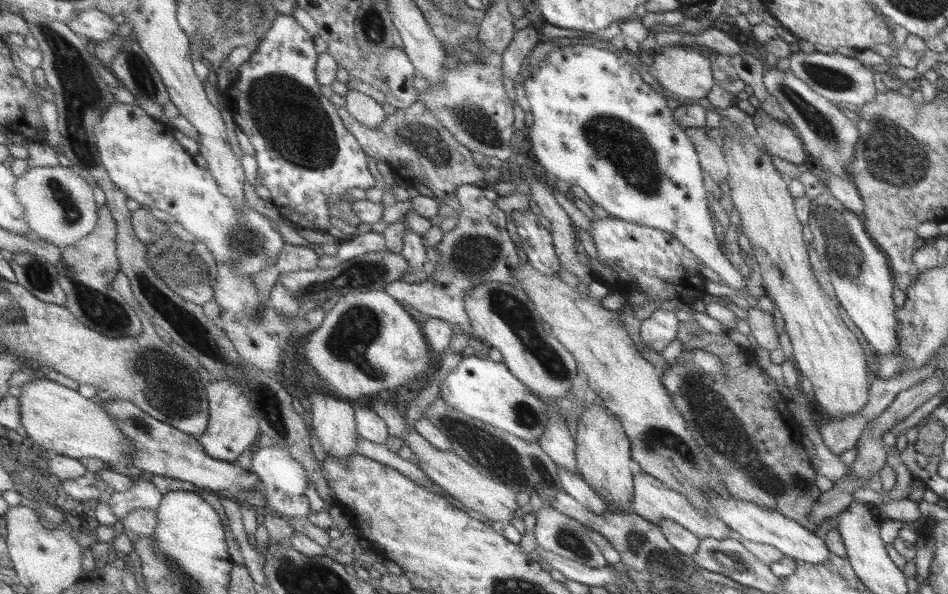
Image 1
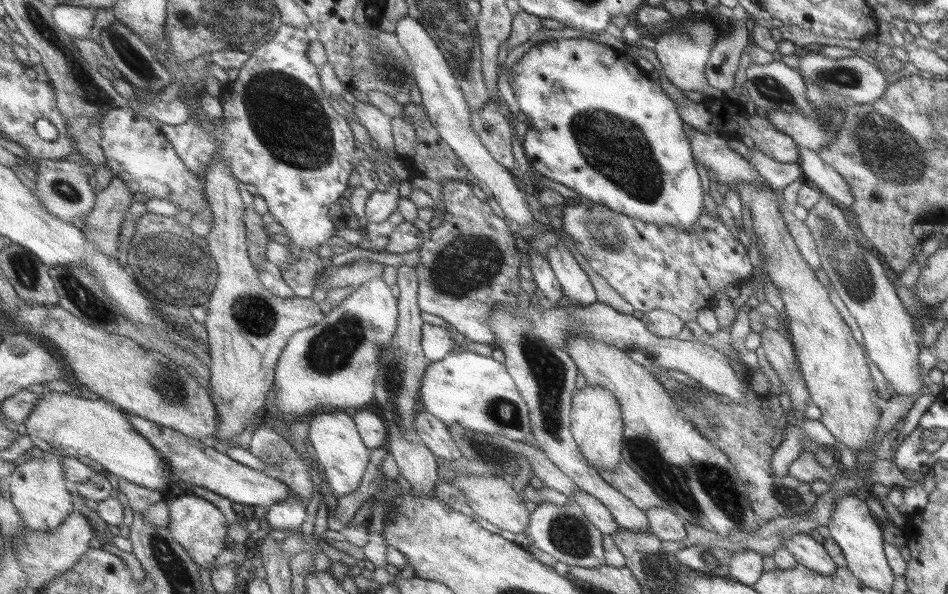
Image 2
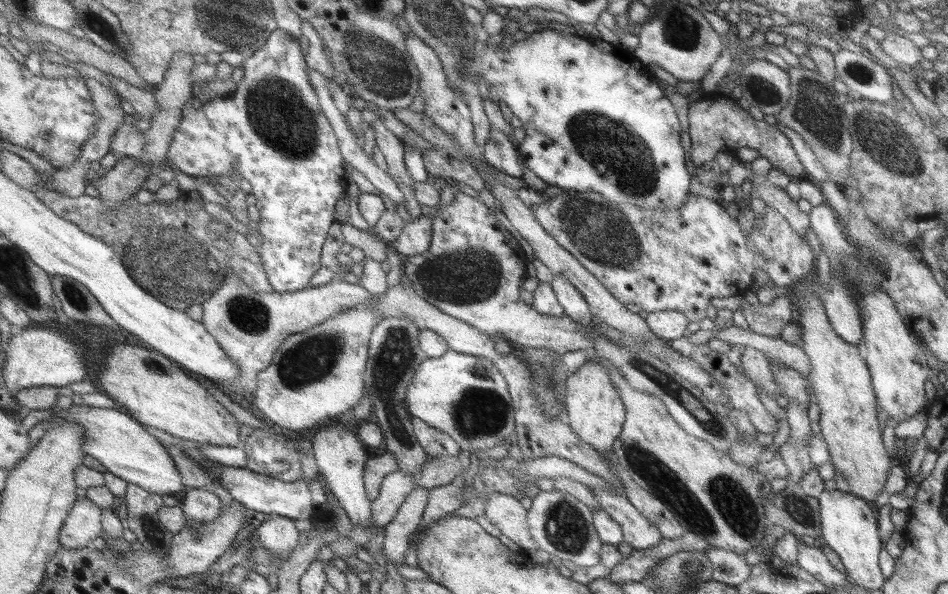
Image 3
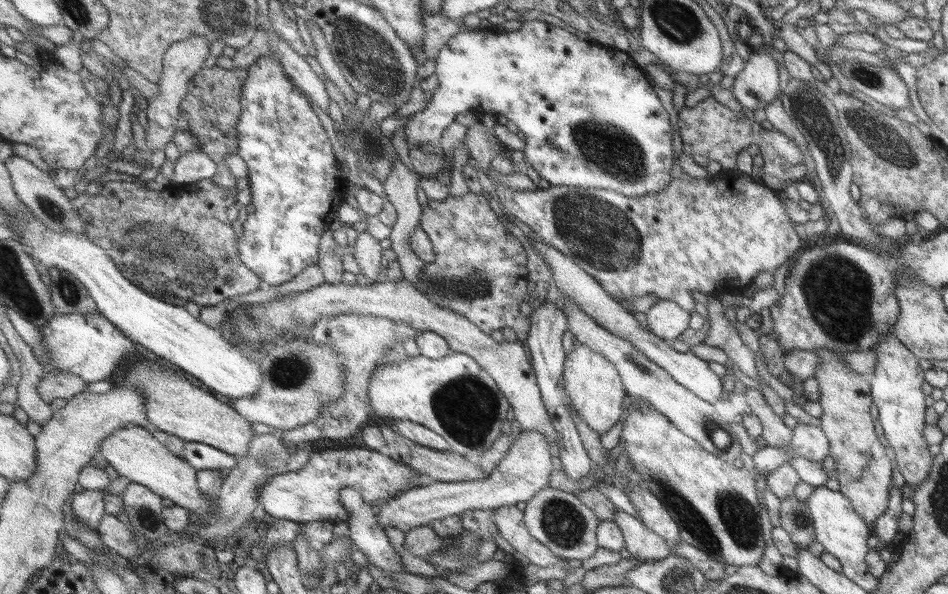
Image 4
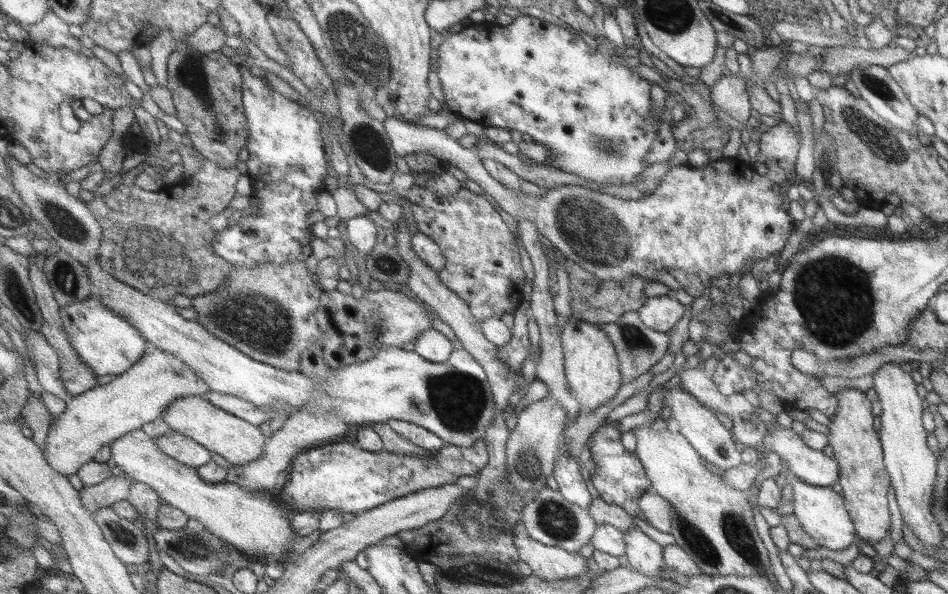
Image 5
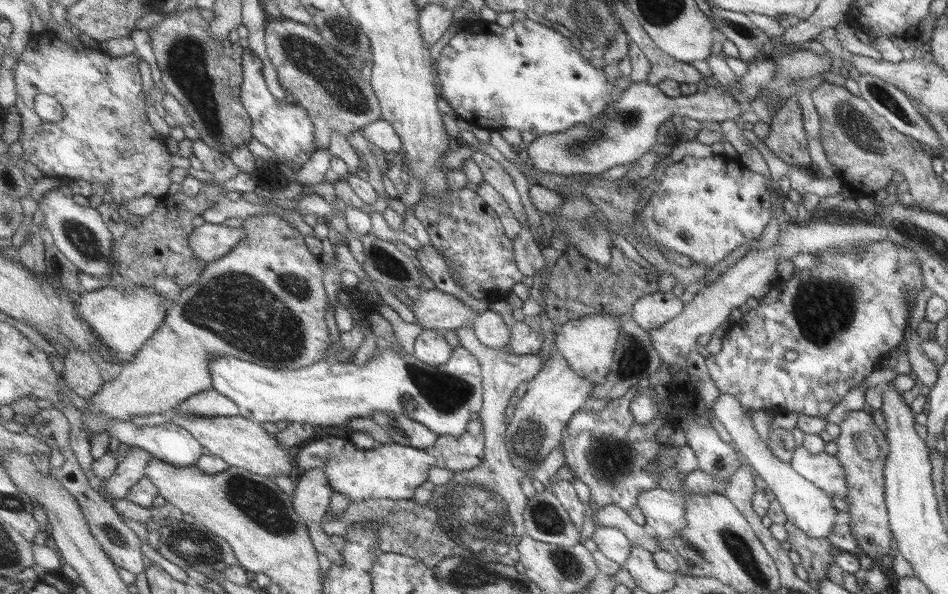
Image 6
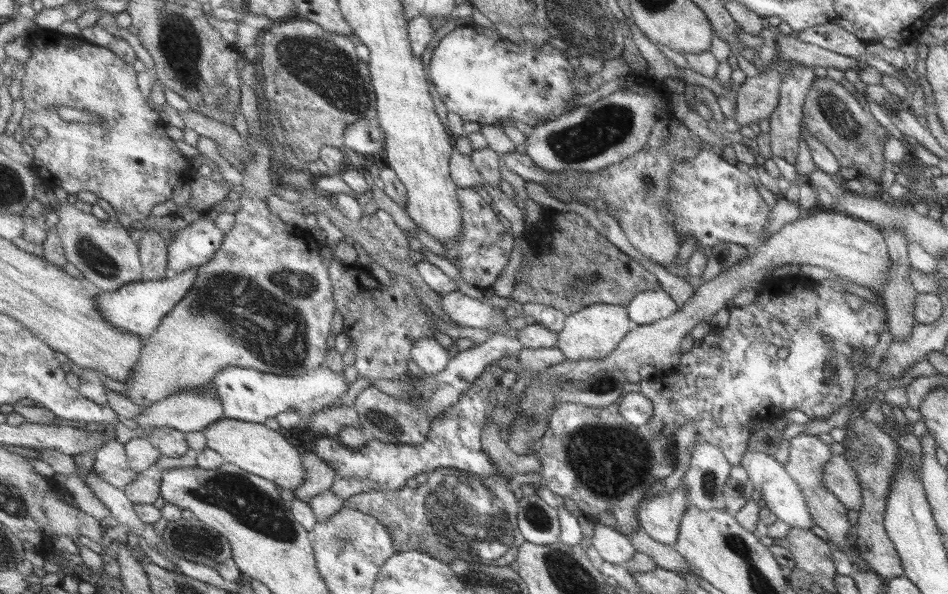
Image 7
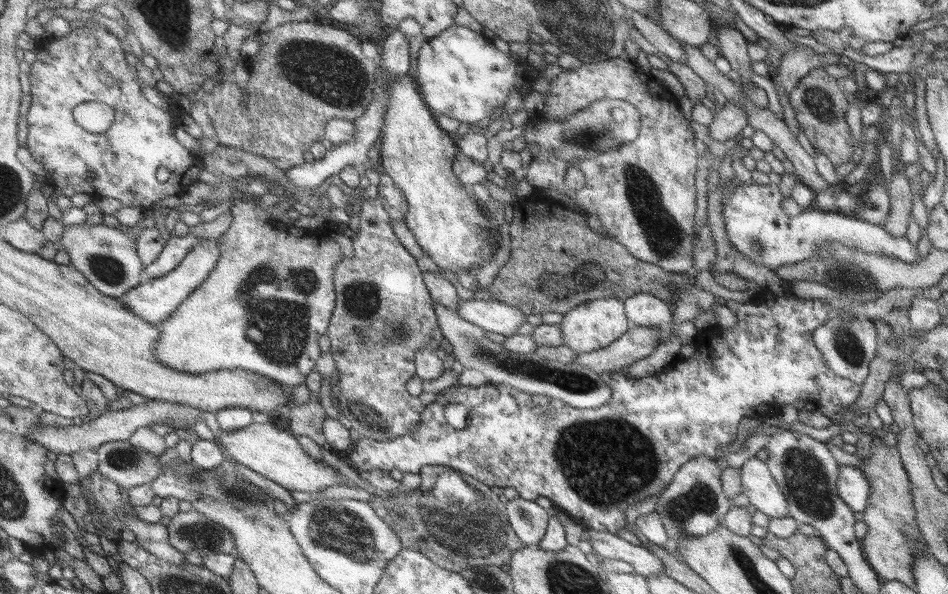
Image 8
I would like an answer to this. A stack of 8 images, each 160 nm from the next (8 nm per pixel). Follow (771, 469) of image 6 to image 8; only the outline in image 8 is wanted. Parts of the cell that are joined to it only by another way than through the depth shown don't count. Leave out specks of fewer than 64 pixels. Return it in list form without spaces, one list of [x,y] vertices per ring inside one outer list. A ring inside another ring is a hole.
[[[755,456],[745,459],[738,469],[741,493],[755,510],[770,519],[788,516],[787,502],[770,475],[765,461]]]

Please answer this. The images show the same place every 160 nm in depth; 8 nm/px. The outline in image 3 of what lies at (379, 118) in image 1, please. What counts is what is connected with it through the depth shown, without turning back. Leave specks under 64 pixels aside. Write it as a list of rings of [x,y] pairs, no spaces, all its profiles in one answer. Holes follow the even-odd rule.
[[[381,119],[369,124],[371,124],[375,135],[376,146],[386,159],[389,174],[405,193],[406,202],[403,202],[403,208],[407,210],[413,220],[423,218],[423,214],[421,214],[422,206],[415,198],[414,182],[407,172],[404,142],[397,138],[391,130],[388,130]]]

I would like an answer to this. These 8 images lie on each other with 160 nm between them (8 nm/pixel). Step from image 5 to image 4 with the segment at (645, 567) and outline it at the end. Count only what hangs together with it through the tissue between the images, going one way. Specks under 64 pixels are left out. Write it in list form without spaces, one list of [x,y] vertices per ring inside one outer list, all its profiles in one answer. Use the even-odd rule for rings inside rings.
[[[617,511],[612,521],[620,528],[623,548],[631,557],[646,563],[665,558],[670,554],[669,543],[647,530],[638,518]]]

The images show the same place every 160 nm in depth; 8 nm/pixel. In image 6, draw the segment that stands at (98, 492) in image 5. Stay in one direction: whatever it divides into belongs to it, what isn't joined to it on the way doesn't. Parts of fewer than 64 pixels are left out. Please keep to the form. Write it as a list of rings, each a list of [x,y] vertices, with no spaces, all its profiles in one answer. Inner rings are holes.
[[[137,446],[131,447],[125,459],[118,464],[115,474],[111,476],[111,478],[108,478],[106,481],[102,481],[102,487],[103,489],[105,489],[105,491],[107,491],[107,494],[103,496],[105,496],[105,498],[109,497],[109,500],[111,501],[113,499],[115,499],[115,501],[127,499],[127,496],[129,495],[131,489],[133,489],[133,487],[143,477],[145,477],[145,469],[147,463],[149,463],[152,458],[152,454],[150,452],[147,452],[147,450],[143,450],[142,448],[139,448]]]

